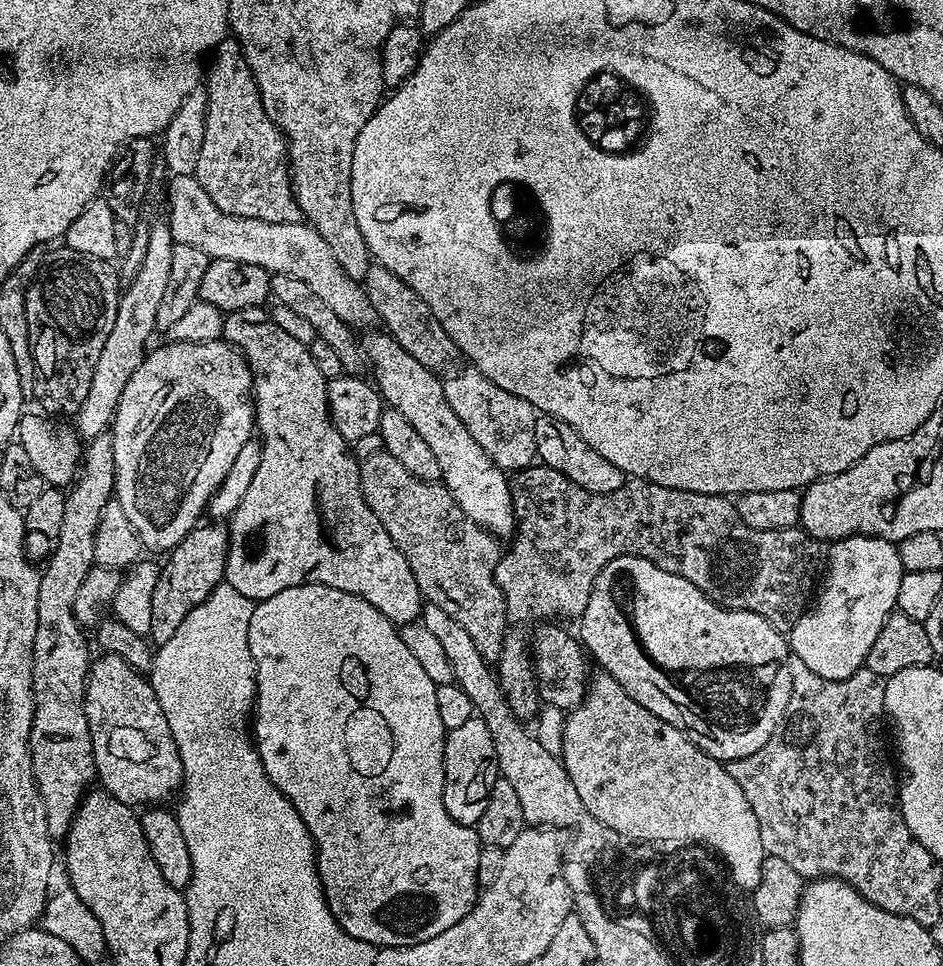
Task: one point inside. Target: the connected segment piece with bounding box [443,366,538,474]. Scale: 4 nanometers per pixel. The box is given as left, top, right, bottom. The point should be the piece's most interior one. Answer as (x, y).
(503, 424)

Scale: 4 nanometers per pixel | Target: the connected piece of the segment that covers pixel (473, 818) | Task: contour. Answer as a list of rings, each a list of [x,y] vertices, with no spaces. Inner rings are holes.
[[[473,718],[463,726],[447,730],[444,738],[444,794],[446,814],[454,822],[476,826],[490,802],[490,792],[495,780],[500,778],[498,750],[494,750],[494,738],[490,738],[490,726],[479,718]]]

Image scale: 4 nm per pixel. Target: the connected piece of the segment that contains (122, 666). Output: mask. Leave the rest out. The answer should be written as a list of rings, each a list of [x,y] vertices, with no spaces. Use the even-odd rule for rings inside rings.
[[[104,652],[91,661],[86,684],[86,722],[90,722],[92,757],[96,763],[98,784],[105,792],[118,798],[123,804],[133,806],[156,806],[168,802],[172,795],[181,791],[184,767],[180,747],[170,730],[170,722],[154,694],[151,679],[116,653]]]

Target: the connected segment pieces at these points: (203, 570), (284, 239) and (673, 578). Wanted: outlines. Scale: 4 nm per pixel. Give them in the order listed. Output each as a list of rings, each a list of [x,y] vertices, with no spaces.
[[[204,522],[193,528],[178,547],[167,553],[163,561],[160,580],[153,596],[153,622],[150,640],[153,645],[161,646],[170,642],[182,626],[186,614],[194,610],[215,588],[225,583],[224,571],[228,569],[228,546],[230,528],[224,522]]]
[[[173,175],[166,184],[166,204],[167,200],[169,212],[166,222],[175,243],[195,246],[202,251],[202,254],[206,254],[209,260],[230,258],[230,262],[250,262],[252,266],[262,266],[269,274],[293,276],[298,278],[298,282],[306,282],[306,286],[310,286],[310,290],[314,290],[314,294],[318,294],[318,298],[322,298],[322,302],[326,302],[326,306],[330,306],[330,310],[334,310],[334,314],[338,314],[338,318],[342,318],[347,324],[359,326],[359,324],[377,323],[375,308],[371,305],[363,283],[350,278],[350,274],[346,274],[346,270],[342,270],[342,266],[338,262],[334,250],[326,242],[326,238],[322,238],[322,234],[318,234],[318,230],[314,230],[311,224],[307,222],[299,224],[262,222],[258,218],[242,218],[226,214],[222,210],[218,210],[218,206],[214,206],[210,194],[206,194],[206,190],[202,190],[195,175]]]
[[[619,556],[614,558],[614,562],[606,565],[594,582],[590,602],[586,602],[586,610],[579,616],[578,624],[580,624],[578,636],[587,655],[595,663],[597,660],[604,667],[601,669],[607,675],[614,677],[622,686],[622,690],[626,690],[626,694],[638,702],[638,706],[646,706],[646,710],[650,710],[650,714],[654,714],[658,718],[662,718],[662,722],[670,722],[670,726],[682,730],[682,734],[686,734],[686,738],[690,738],[690,742],[694,742],[694,746],[698,746],[707,756],[712,756],[718,761],[727,762],[746,758],[750,754],[762,750],[762,746],[766,746],[766,742],[770,742],[770,738],[776,735],[787,717],[792,675],[788,665],[790,644],[785,633],[776,625],[771,624],[765,616],[759,616],[753,612],[743,612],[737,608],[724,608],[721,604],[715,604],[709,596],[702,594],[702,590],[698,590],[698,586],[694,586],[694,582],[690,582],[678,574],[670,574],[670,570],[662,570],[662,566],[658,566],[646,558]]]

